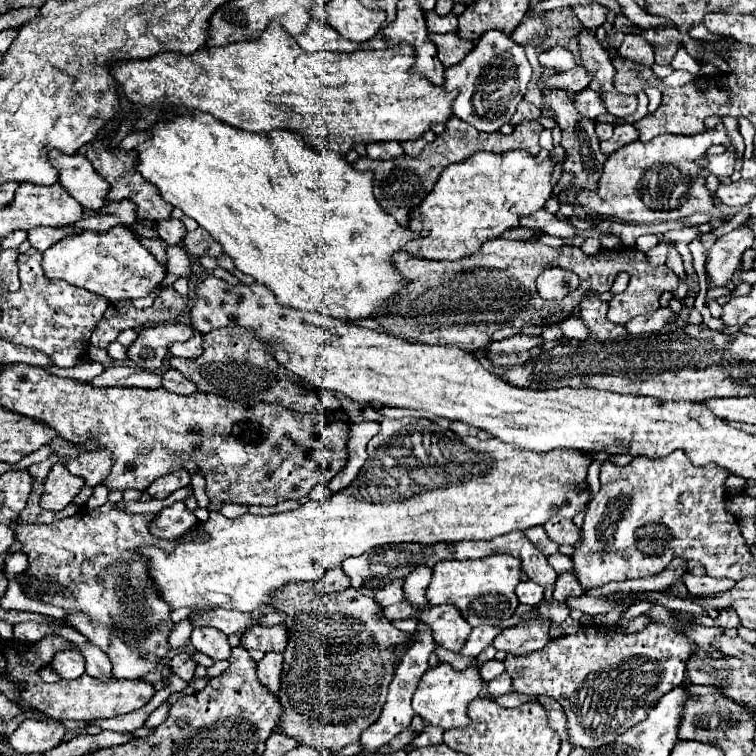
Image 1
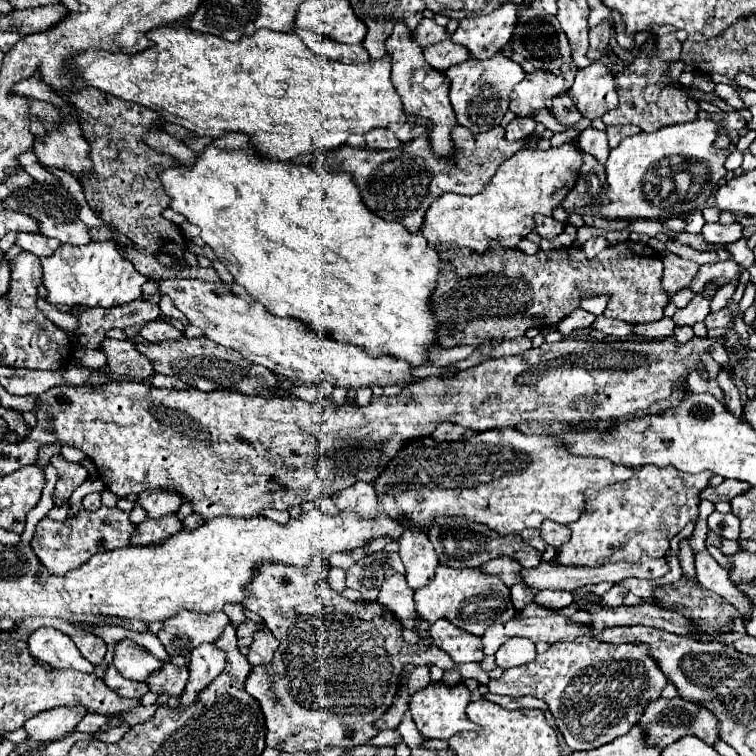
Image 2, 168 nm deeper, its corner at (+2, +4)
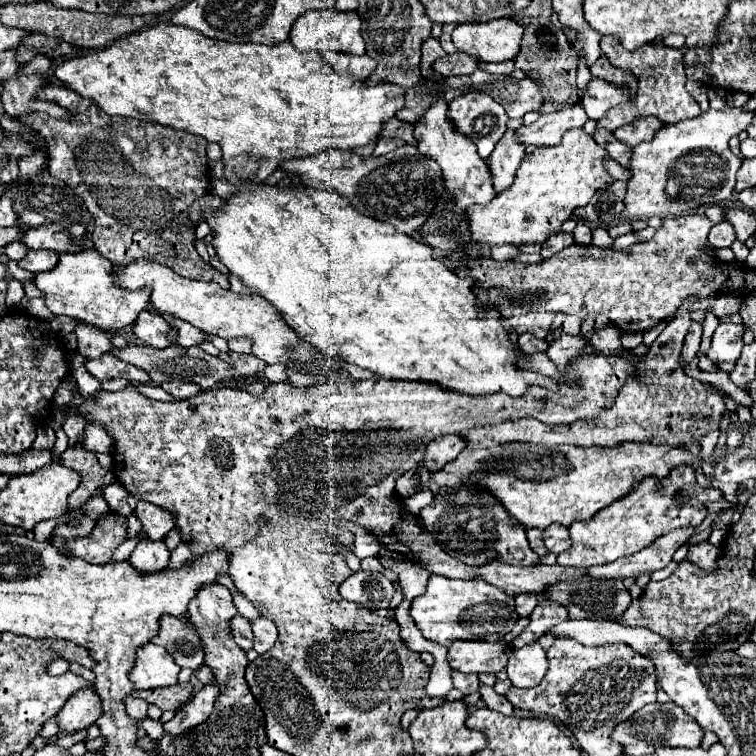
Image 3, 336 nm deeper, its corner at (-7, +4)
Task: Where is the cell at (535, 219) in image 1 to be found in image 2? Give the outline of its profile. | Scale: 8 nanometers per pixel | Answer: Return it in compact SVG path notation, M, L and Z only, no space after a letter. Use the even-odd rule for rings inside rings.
M536 215L536 231L540 237L544 239L554 239L556 235L564 233L564 225L552 217L544 217L544 215Z

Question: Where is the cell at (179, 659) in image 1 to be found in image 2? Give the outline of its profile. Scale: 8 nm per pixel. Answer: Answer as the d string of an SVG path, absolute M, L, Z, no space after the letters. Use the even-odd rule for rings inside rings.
M166 663L162 671L154 673L148 677L148 687L156 695L168 693L170 697L180 697L188 681L188 669L186 667L176 667L172 663Z

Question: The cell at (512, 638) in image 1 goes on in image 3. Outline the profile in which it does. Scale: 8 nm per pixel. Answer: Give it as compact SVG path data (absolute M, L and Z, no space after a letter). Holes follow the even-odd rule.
M535 641L525 647L513 649L507 661L507 675L513 687L533 687L537 685L547 673L547 655L543 647Z

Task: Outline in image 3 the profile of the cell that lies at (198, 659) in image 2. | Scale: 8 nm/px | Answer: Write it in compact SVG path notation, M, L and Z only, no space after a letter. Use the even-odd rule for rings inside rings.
M213 677L211 683L203 685L195 697L185 705L181 707L175 717L171 721L167 721L163 727L167 733L173 733L173 735L179 735L183 731L189 731L191 727L199 725L201 721L205 721L209 717L209 713L213 711L213 703L215 699L219 697L219 683L217 679Z

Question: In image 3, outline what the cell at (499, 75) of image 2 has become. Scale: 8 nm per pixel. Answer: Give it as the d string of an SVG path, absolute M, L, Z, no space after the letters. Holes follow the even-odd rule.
M467 89L449 103L449 117L457 131L473 139L479 155L487 159L497 141L507 131L507 113L501 103L495 103L485 91Z

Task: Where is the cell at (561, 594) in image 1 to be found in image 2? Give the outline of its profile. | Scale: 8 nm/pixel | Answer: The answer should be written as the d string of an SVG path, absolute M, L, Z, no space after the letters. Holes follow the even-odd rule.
M538 591L534 597L534 603L546 609L564 609L572 603L572 593L568 591Z

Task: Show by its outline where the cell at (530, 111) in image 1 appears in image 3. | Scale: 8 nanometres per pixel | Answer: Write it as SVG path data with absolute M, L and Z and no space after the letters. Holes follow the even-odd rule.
M509 129L499 145L495 147L495 151L489 155L489 165L491 165L491 173L493 173L493 185L495 191L499 193L501 189L507 189L513 183L515 171L521 163L521 159L525 157L525 145L519 145L517 131Z

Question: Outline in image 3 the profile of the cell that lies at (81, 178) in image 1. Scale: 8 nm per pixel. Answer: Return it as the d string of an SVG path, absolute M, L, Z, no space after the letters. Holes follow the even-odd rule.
M37 55L33 61L23 65L13 81L3 83L3 107L13 117L27 117L35 111L45 111L49 117L55 119L67 119L69 109L57 105L55 101L41 101L37 99L37 93L49 85L45 79L51 69L51 61L45 55Z

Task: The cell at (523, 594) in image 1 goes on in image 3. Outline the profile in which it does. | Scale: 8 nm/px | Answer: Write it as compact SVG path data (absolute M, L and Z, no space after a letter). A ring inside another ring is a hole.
M523 593L523 595L515 597L515 609L517 609L517 613L521 617L523 615L531 615L531 611L535 609L537 603L539 603L539 597L533 595L533 593Z

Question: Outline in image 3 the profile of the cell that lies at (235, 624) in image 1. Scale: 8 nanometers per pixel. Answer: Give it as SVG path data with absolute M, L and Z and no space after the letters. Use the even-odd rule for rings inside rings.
M161 617L161 629L157 637L151 639L155 645L165 647L181 667L197 669L203 665L205 651L201 647L201 637L191 621L181 621L179 617Z

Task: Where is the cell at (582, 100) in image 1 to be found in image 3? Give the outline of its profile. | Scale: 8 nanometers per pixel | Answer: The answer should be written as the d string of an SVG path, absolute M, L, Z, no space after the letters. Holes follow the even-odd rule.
M579 103L563 107L555 113L543 113L531 127L517 129L521 143L535 145L535 147L547 147L561 143L561 137L569 129L579 129L587 123L587 115L581 109Z

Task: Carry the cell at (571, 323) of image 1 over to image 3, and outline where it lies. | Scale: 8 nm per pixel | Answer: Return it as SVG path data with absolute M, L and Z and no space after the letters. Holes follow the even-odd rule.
M623 333L620 338L623 349L630 350L637 347L642 343L642 337L642 333Z

